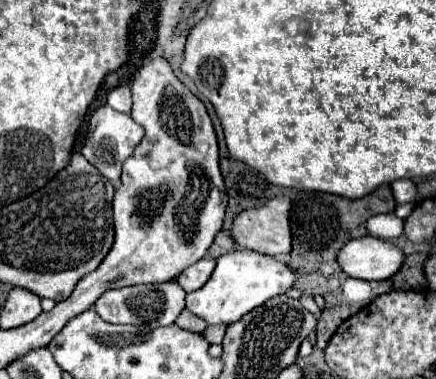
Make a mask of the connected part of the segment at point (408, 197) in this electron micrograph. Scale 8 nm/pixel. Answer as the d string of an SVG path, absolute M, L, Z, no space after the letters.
M397 179L391 183L391 189L393 189L397 203L417 203L419 201L417 185L411 179Z

